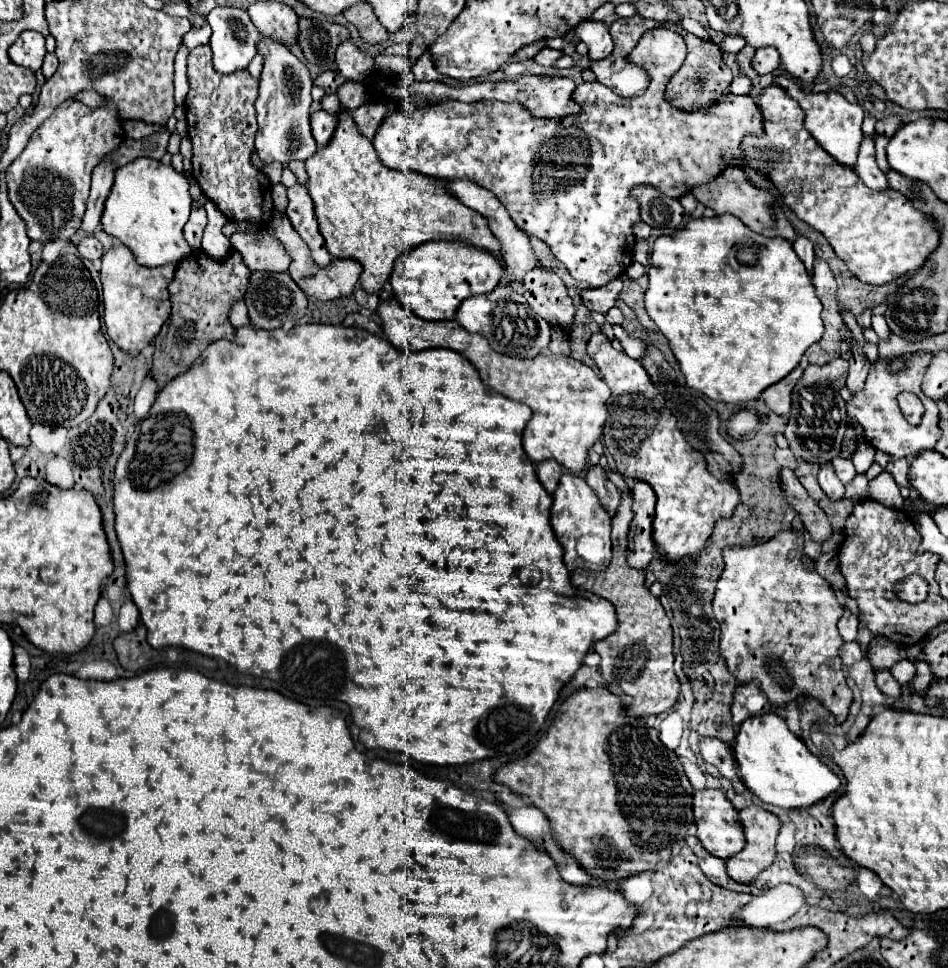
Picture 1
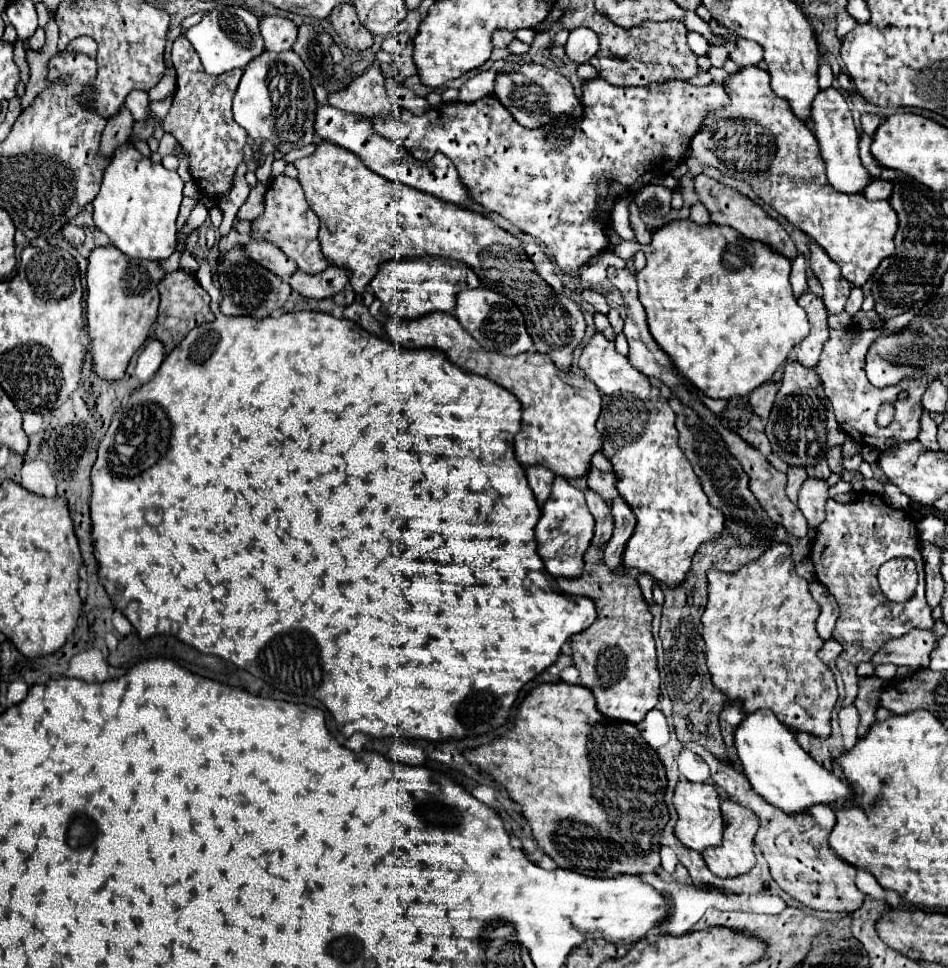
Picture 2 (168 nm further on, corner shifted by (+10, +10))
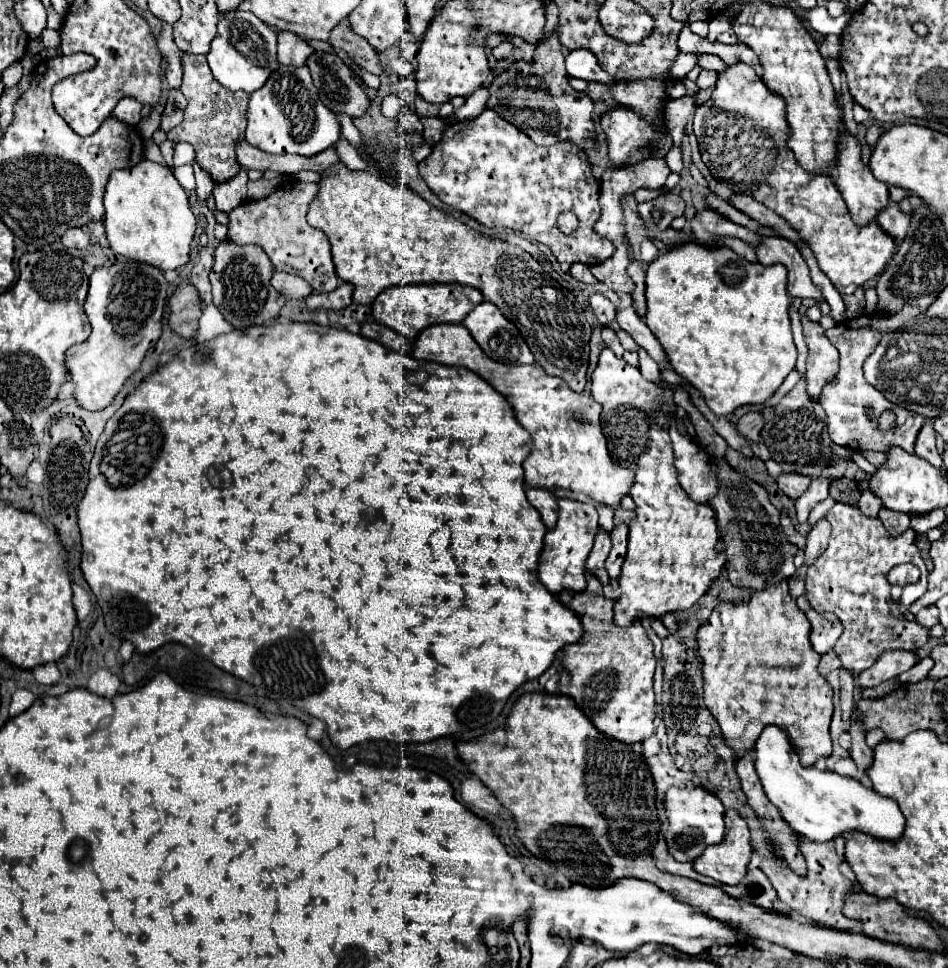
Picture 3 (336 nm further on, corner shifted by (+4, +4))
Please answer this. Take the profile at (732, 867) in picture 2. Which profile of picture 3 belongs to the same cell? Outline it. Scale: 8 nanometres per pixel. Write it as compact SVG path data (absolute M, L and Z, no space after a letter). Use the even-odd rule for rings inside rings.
M727 818L725 840L719 846L705 848L703 856L693 862L693 868L721 884L739 884L747 874L747 864L753 854L749 838L751 834L745 820L737 820L729 828Z

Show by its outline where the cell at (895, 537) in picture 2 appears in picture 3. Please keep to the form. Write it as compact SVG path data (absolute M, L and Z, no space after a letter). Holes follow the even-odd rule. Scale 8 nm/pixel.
M835 504L825 518L831 522L831 538L827 550L811 564L805 588L811 608L817 612L835 612L843 622L843 634L837 640L835 652L839 654L843 668L853 676L867 670L883 650L917 650L929 640L929 628L915 620L907 620L899 610L893 610L889 594L887 572L903 562L915 564L923 574L918 582L903 587L900 603L908 608L923 596L928 588L929 571L915 546L915 530L909 528L901 536L889 536L879 518L865 516L857 506Z

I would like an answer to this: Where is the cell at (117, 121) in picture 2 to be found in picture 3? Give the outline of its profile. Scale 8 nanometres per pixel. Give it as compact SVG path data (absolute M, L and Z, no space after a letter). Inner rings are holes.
M123 98L115 110L113 110L113 116L117 120L121 120L123 124L137 124L141 120L141 104L137 100L131 100L131 98Z

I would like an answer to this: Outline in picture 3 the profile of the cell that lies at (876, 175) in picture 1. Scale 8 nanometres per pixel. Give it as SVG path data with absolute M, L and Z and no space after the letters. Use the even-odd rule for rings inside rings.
M889 202L879 214L877 214L877 222L883 230L887 230L887 234L891 234L895 238L895 242L899 244L903 240L903 232L907 232L907 220L909 216L901 212L897 202Z

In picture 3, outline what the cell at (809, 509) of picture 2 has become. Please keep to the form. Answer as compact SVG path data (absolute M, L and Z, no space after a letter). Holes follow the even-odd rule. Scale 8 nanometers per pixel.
M821 518L813 530L807 536L807 546L805 546L805 564L813 564L815 556L819 556L821 552L825 552L827 542L829 542L829 534L831 534L831 524L827 524L825 518Z

